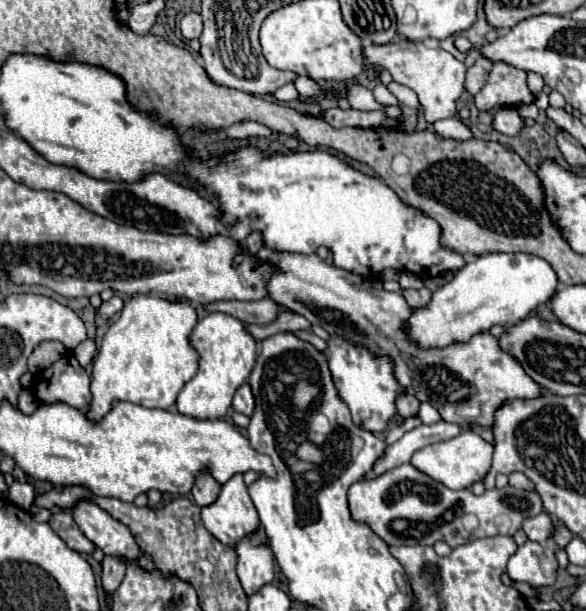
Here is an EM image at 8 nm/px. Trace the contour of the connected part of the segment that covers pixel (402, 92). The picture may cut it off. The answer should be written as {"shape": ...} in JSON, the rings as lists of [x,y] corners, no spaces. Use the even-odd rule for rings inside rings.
{"shape":[[[391,83],[389,85],[389,89],[391,89],[391,93],[399,99],[399,103],[401,105],[407,105],[407,107],[419,107],[419,99],[417,99],[417,95],[409,89],[409,87],[403,87],[403,85],[399,85],[399,83]]]}

